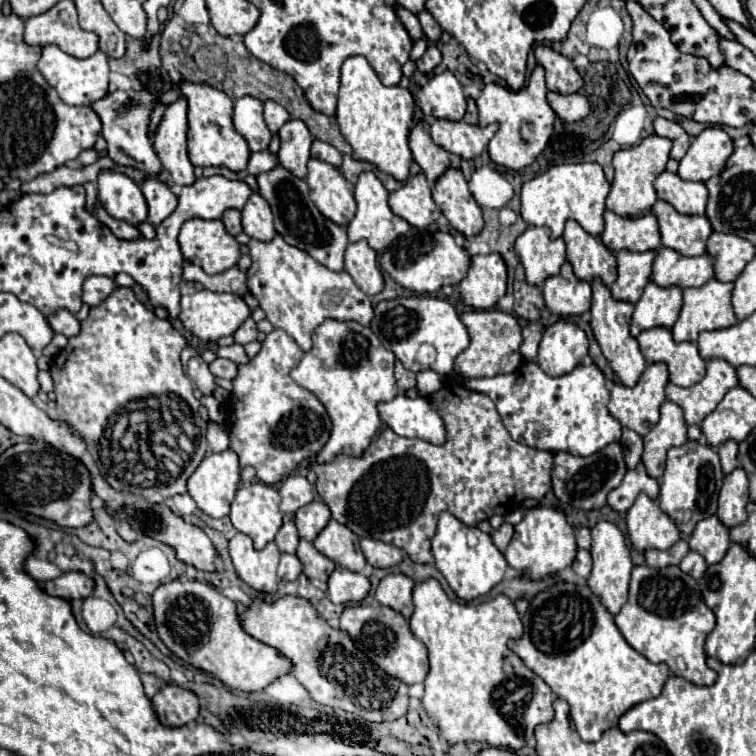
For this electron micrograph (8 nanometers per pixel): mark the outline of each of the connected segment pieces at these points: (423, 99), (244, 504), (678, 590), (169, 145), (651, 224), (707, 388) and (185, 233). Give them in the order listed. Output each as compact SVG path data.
M442 72L418 90L418 106L426 118L462 120L466 112L466 96L462 94L462 86L456 76L452 72Z
M252 482L252 484L248 484L248 486L240 486L240 488L238 488L236 498L234 498L232 506L230 506L230 520L232 520L232 524L234 524L234 528L236 528L238 532L248 534L248 536L254 540L254 548L256 548L256 550L262 550L270 540L274 540L274 534L276 534L278 528L282 526L282 512L278 510L278 506L280 506L280 494L278 494L276 488L272 488L272 486L264 484L264 482Z
M634 566L628 602L614 616L614 622L626 642L650 662L664 662L672 674L700 686L716 680L718 674L706 666L704 654L704 640L714 630L716 616L702 600L698 582L678 566Z
M186 100L170 104L156 128L154 150L162 160L162 166L172 174L176 184L194 184L194 166L186 152Z
M612 210L604 212L604 232L600 240L612 252L622 248L630 252L644 252L660 248L660 232L658 220L654 214L638 216L638 218L624 218L614 214Z
M714 358L706 362L706 376L696 386L682 388L670 382L666 396L684 410L686 424L700 424L734 386L738 386L736 368L722 358Z
M192 218L188 222L184 222L180 236L180 250L184 254L186 260L190 260L192 264L200 266L206 274L218 274L224 272L232 266L238 264L240 260L240 244L236 242L234 236L230 236L222 224L222 220L202 220L202 218Z

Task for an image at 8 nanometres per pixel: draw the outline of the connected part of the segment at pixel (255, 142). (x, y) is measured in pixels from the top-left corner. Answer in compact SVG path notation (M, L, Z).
M254 96L238 98L234 104L232 120L234 120L236 130L244 136L244 140L248 142L252 152L260 152L260 150L268 148L268 144L272 140L272 132L264 124L262 102L258 98L254 98Z

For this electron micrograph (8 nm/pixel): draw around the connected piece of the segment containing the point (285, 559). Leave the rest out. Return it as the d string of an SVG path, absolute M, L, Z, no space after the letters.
M282 554L280 566L278 566L278 578L280 580L296 580L302 572L302 562L296 554Z

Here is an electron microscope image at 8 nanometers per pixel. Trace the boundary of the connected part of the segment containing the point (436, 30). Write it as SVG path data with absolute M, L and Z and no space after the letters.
M428 10L420 12L420 14L418 14L418 20L420 20L420 24L422 24L422 30L424 30L426 38L428 38L430 42L440 42L442 28L440 28L440 24L430 16L430 12L428 12Z

